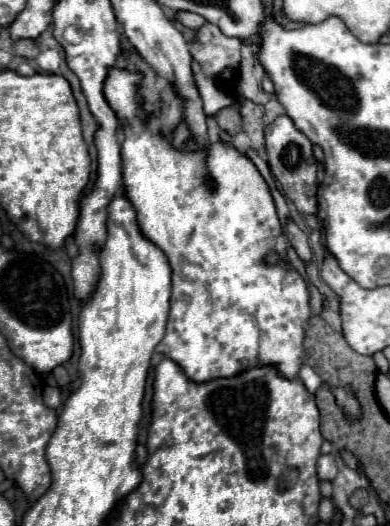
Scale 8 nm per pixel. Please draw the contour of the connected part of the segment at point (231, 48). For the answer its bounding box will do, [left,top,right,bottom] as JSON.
[190,24,240,76]

